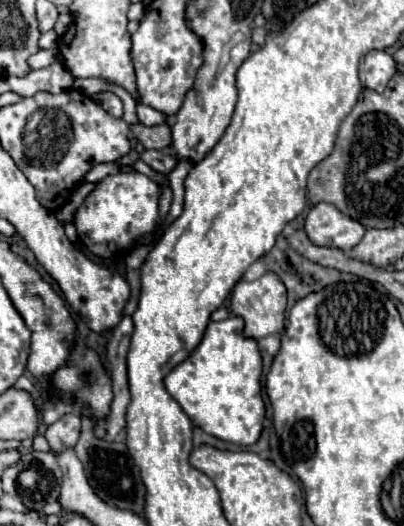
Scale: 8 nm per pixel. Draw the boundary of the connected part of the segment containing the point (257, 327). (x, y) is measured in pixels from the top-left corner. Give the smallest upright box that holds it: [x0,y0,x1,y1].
[232,271,286,339]

